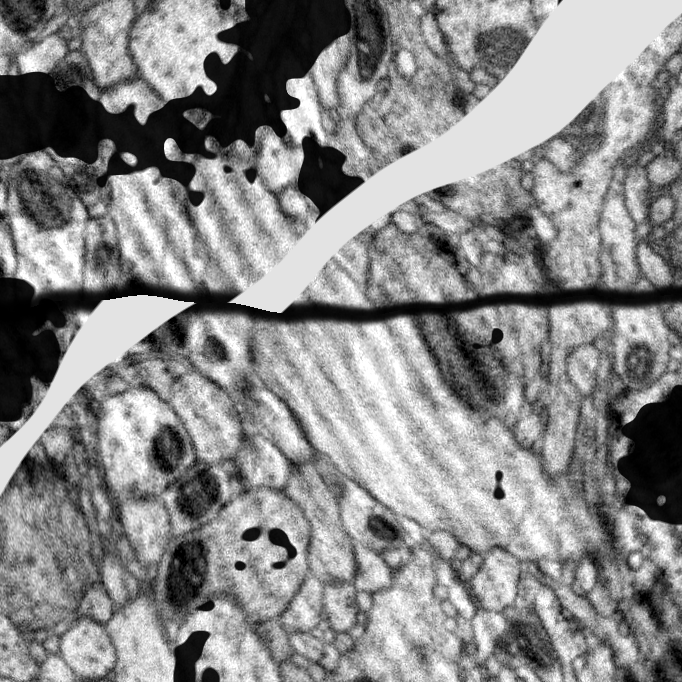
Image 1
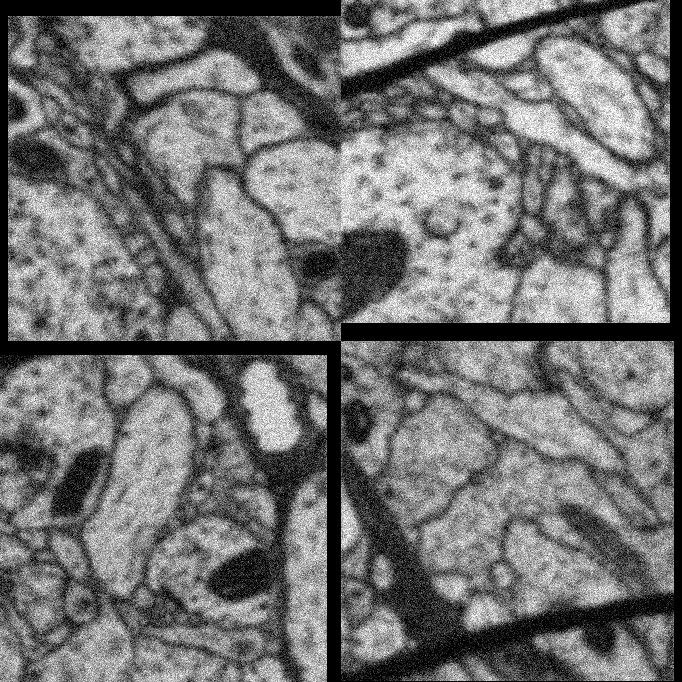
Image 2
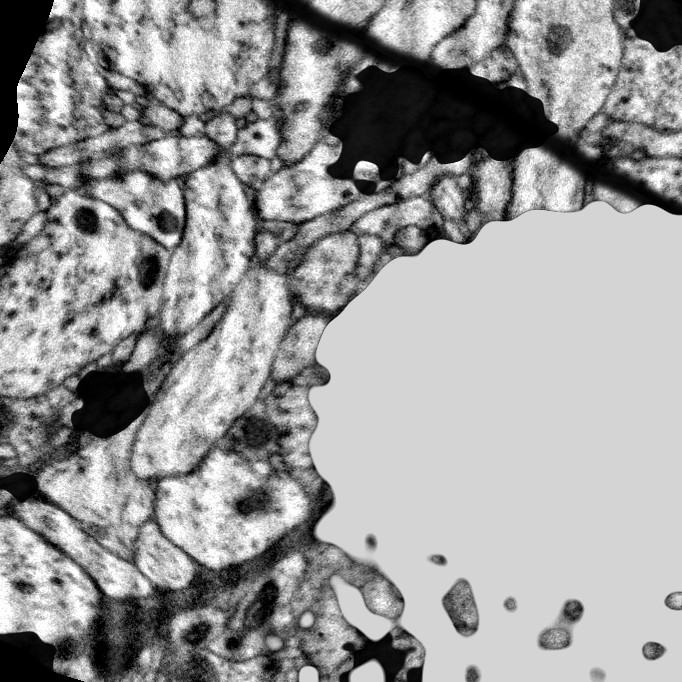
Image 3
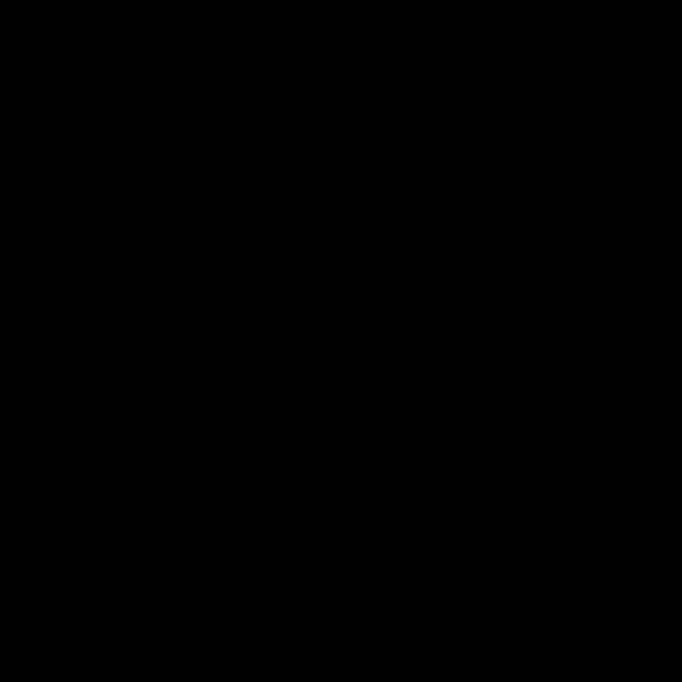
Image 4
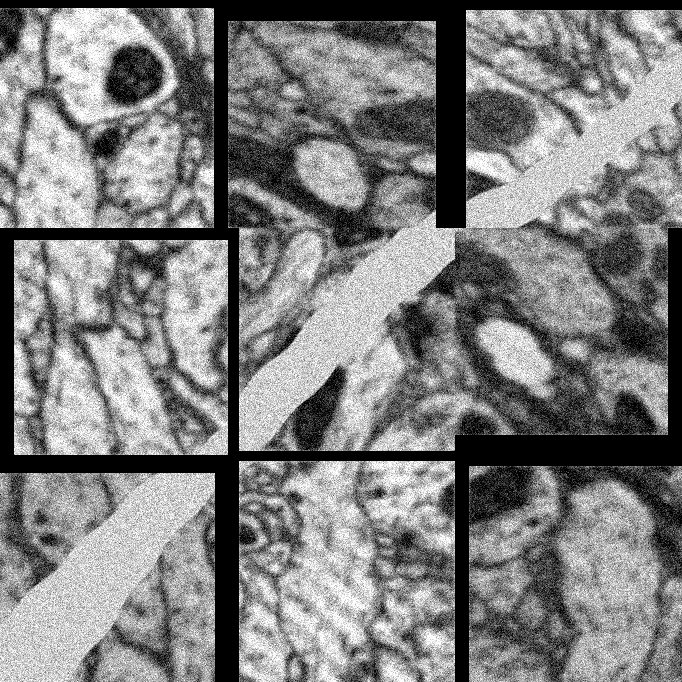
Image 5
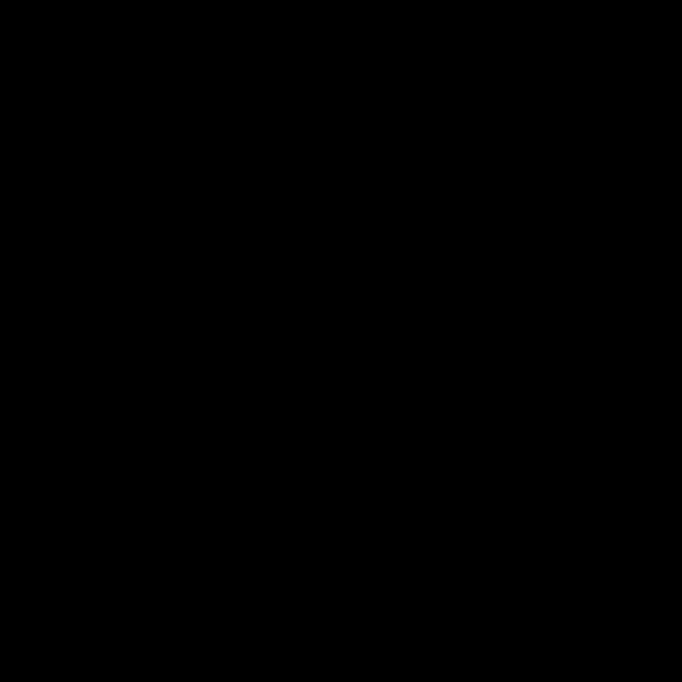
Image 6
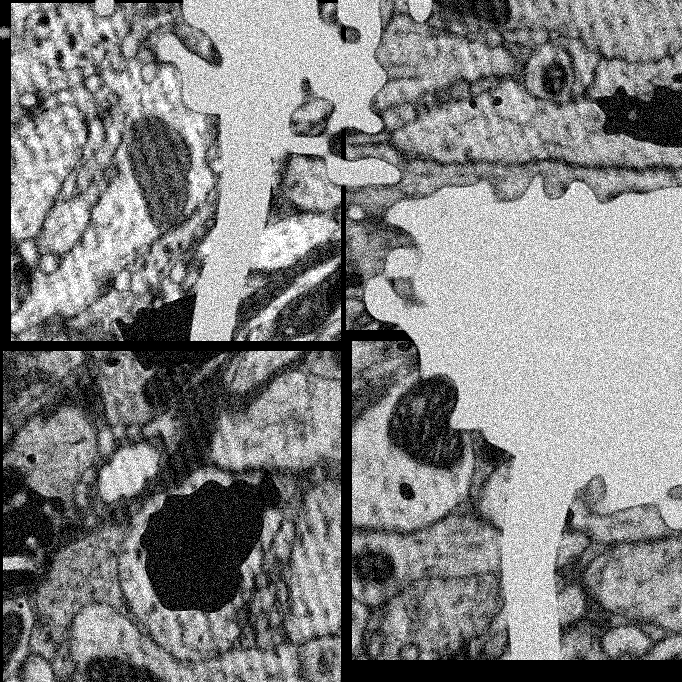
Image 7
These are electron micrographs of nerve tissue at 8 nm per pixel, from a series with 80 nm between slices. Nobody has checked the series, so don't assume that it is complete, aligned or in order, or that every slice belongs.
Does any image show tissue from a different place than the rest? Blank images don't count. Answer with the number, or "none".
1

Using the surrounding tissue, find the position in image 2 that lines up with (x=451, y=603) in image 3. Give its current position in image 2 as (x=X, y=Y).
(x=515, y=471)

